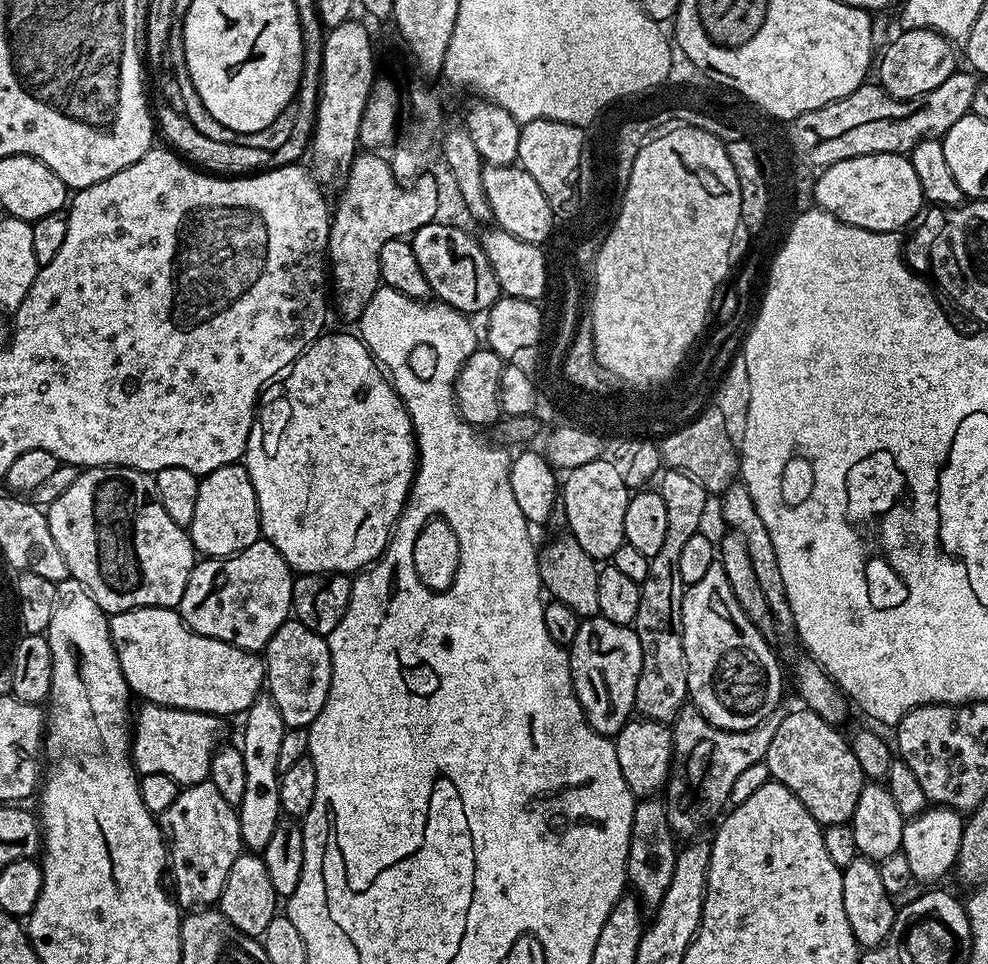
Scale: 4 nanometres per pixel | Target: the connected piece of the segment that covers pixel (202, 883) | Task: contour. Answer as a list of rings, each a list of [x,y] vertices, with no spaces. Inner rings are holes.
[[[203,780],[200,784],[190,784],[181,787],[178,798],[174,798],[174,803],[167,808],[166,811],[159,813],[158,823],[160,833],[163,834],[168,846],[168,858],[170,861],[170,876],[176,879],[176,892],[174,888],[174,899],[181,909],[184,910],[199,910],[205,906],[212,906],[217,903],[222,894],[222,890],[226,886],[226,874],[230,874],[230,866],[234,866],[234,858],[238,858],[242,851],[240,843],[240,818],[237,809],[230,802],[226,802],[226,798],[222,798],[222,794],[218,794],[218,786],[214,786],[212,781]]]

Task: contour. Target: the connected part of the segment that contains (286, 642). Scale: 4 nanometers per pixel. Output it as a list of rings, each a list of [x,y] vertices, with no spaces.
[[[289,618],[274,630],[274,638],[270,638],[262,659],[266,665],[267,691],[278,706],[278,714],[282,714],[285,725],[307,728],[314,718],[318,718],[330,694],[332,659],[327,639],[314,634],[314,630],[306,630],[302,622]]]

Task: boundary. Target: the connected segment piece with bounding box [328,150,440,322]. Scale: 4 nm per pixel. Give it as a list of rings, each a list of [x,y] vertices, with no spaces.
[[[364,150],[352,159],[336,204],[334,200],[328,226],[328,263],[334,308],[352,322],[359,321],[362,310],[366,310],[366,302],[370,302],[376,289],[381,287],[378,254],[382,246],[391,240],[411,237],[422,226],[433,223],[440,208],[440,188],[434,177],[420,174],[405,186],[392,173],[391,163],[378,155],[375,151]]]

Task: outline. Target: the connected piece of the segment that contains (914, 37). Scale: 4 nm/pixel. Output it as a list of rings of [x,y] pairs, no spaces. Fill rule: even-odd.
[[[906,29],[897,35],[885,46],[884,53],[881,56],[879,53],[878,56],[878,72],[880,68],[878,84],[884,89],[886,94],[893,96],[894,99],[916,99],[920,95],[934,90],[936,86],[941,85],[942,82],[946,81],[946,78],[950,78],[953,72],[957,71],[957,49],[954,47],[952,41],[948,40],[941,33],[934,31],[934,29]]]

